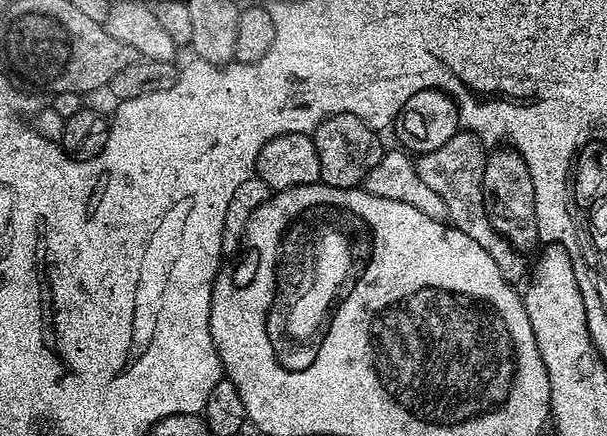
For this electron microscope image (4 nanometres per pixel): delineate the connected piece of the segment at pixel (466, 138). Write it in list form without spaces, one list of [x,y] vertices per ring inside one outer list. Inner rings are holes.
[[[458,132],[452,136],[450,142],[442,148],[430,151],[417,159],[416,165],[420,172],[420,180],[444,200],[447,219],[460,232],[472,236],[480,248],[484,248],[496,260],[504,280],[511,284],[523,281],[528,270],[521,253],[494,230],[493,224],[486,213],[485,200],[482,194],[482,173],[484,172],[484,158],[480,152],[484,149],[481,142],[469,132]],[[523,273],[523,274],[522,274]],[[522,278],[522,279],[521,279]]]

